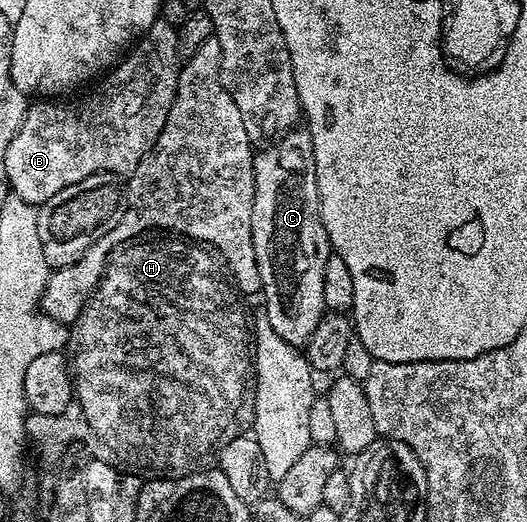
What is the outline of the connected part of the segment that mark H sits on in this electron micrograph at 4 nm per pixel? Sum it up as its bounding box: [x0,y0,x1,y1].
[25,235,257,495]

